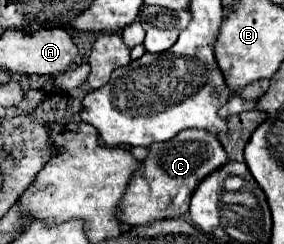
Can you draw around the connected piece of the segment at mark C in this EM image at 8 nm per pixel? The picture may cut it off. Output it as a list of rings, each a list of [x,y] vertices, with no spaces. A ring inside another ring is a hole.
[[[185,129],[177,133],[173,141],[151,145],[147,157],[141,159],[141,169],[133,175],[133,181],[129,181],[121,205],[117,205],[117,219],[127,225],[149,225],[159,219],[185,215],[193,189],[225,161],[229,161],[225,149],[217,137],[205,133],[205,129]]]

